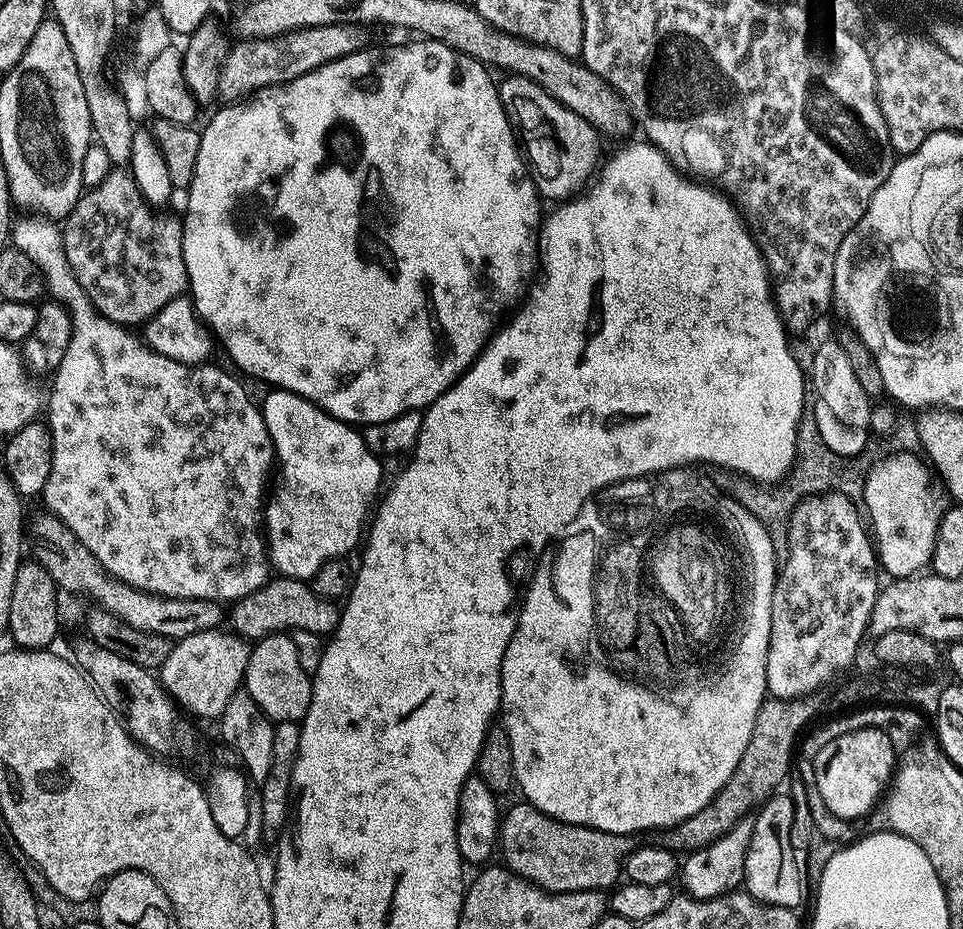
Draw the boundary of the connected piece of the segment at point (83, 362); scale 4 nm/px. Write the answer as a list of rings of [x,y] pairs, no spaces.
[[[24,214],[20,220],[17,219],[10,228],[10,244],[11,247],[17,248],[22,254],[26,254],[26,258],[30,258],[40,267],[40,272],[44,275],[46,283],[46,292],[53,301],[59,302],[67,308],[72,314],[72,338],[64,355],[59,357],[58,363],[60,364],[56,368],[56,378],[54,380],[54,390],[50,392],[50,397],[46,402],[46,416],[48,412],[48,420],[46,419],[46,427],[49,432],[52,433],[52,469],[50,470],[50,478],[46,478],[46,486],[42,493],[42,501],[51,515],[58,517],[63,524],[70,526],[70,530],[77,536],[82,542],[82,546],[86,546],[86,550],[90,550],[90,554],[94,554],[94,558],[98,558],[98,562],[102,562],[102,566],[107,572],[116,579],[120,579],[124,583],[128,583],[132,587],[136,587],[138,590],[153,592],[155,595],[169,596],[170,598],[176,599],[208,599],[219,602],[235,602],[242,599],[246,594],[254,594],[254,590],[258,590],[263,584],[267,584],[270,579],[270,557],[268,549],[266,547],[266,536],[262,531],[262,505],[266,500],[266,492],[264,496],[264,483],[268,480],[268,471],[273,471],[274,468],[274,445],[270,434],[266,430],[266,422],[264,421],[263,411],[258,407],[254,401],[248,397],[248,392],[231,376],[228,372],[223,372],[220,368],[215,368],[212,362],[205,362],[199,366],[193,366],[191,364],[183,364],[177,360],[171,360],[166,358],[162,354],[158,354],[152,348],[141,342],[141,339],[131,336],[129,329],[122,324],[115,324],[110,318],[103,316],[101,312],[92,305],[92,299],[89,298],[82,290],[82,286],[78,282],[78,278],[72,273],[72,267],[70,262],[66,258],[66,250],[64,249],[64,234],[61,225],[57,221],[49,220],[40,214]]]

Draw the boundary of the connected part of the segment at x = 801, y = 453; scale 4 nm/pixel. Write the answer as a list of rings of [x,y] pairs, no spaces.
[[[811,414],[805,415],[800,421],[800,429],[796,435],[796,463],[793,464],[790,475],[779,486],[761,486],[747,476],[733,474],[727,470],[717,471],[714,484],[719,491],[731,500],[737,500],[758,522],[762,522],[770,534],[770,542],[777,554],[788,551],[788,522],[795,511],[796,505],[809,497],[831,493],[828,487],[828,475],[830,473],[830,449],[824,441],[824,433],[821,425]]]

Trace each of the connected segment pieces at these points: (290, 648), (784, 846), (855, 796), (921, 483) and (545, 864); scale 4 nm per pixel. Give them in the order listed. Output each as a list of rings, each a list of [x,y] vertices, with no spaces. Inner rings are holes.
[[[275,632],[273,636],[262,638],[251,645],[242,688],[250,694],[250,698],[254,698],[254,702],[258,702],[262,714],[266,714],[268,719],[276,724],[291,720],[303,721],[312,701],[312,676],[302,670],[302,662],[298,662],[298,646],[294,646],[291,635]]]
[[[773,794],[759,805],[760,813],[752,820],[752,837],[746,854],[746,870],[743,887],[763,904],[773,904],[783,908],[799,909],[804,900],[800,889],[802,864],[796,861],[796,848],[792,845],[794,837],[794,802],[788,794]]]
[[[884,728],[847,732],[827,743],[819,751],[818,758],[812,761],[818,790],[826,806],[830,806],[838,818],[859,821],[859,816],[866,815],[868,811],[869,815],[881,803],[882,793],[891,785],[898,763],[898,752],[896,756],[892,740],[886,733]]]
[[[888,454],[885,460],[877,459],[862,480],[862,508],[874,537],[879,567],[883,571],[885,568],[889,577],[895,572],[907,572],[909,576],[923,573],[932,559],[942,508],[936,505],[936,496],[932,493],[933,473],[920,460],[917,455]]]
[[[519,802],[512,809],[503,813],[500,821],[500,839],[498,841],[499,851],[504,851],[503,863],[509,870],[512,871],[514,876],[521,876],[523,880],[528,880],[530,883],[535,884],[536,887],[541,888],[543,892],[594,892],[597,890],[608,890],[613,887],[612,881],[612,844],[614,844],[614,837],[608,832],[603,832],[597,828],[584,828],[581,824],[567,824],[558,818],[554,818],[550,814],[546,814],[542,810],[538,810],[533,804],[527,802]]]

